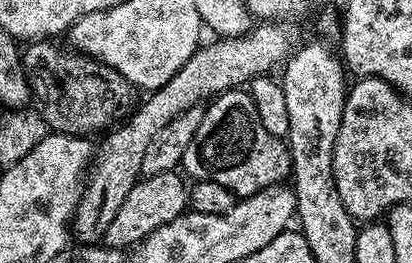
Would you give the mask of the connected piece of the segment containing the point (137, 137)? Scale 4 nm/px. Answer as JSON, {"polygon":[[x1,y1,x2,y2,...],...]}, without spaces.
{"polygon":[[261,21,250,26,245,35,234,39,217,37,212,40,214,43,199,46,165,85,154,90,148,96,150,99,122,122,126,122,122,127,114,126,104,136,106,139,101,147,99,143,89,164,81,199,71,220,71,231,78,244,97,245,104,240,107,225,111,225,115,213,119,213,119,205,123,205,127,193,131,193,137,180,142,178,143,153,147,153,151,137,155,137,163,125,178,119,187,109,198,106,202,102,200,99,209,101,223,91,244,88,255,77,270,74,274,70,272,67,280,68,289,59,289,31,285,27,288,26,277,21]]}

